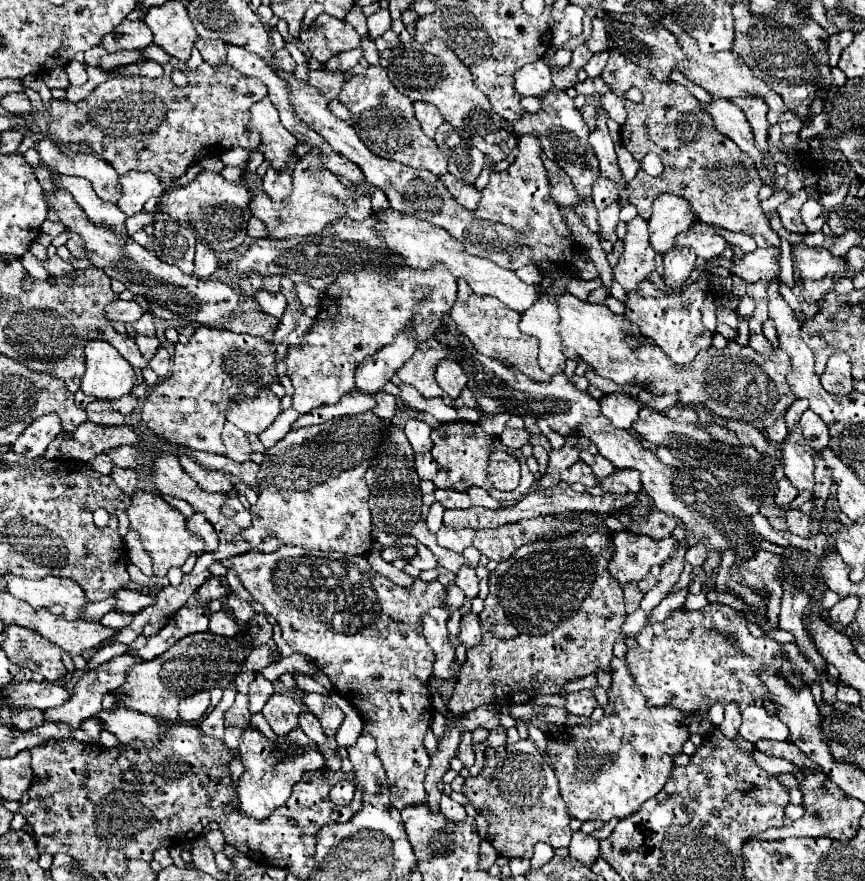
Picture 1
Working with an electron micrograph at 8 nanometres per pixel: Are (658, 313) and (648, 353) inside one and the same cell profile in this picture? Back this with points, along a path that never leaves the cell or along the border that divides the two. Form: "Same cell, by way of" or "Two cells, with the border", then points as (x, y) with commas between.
Two cells, with the border (653, 343), (656, 343), (679, 365), (693, 362), (700, 353), (700, 350), (712, 346)

